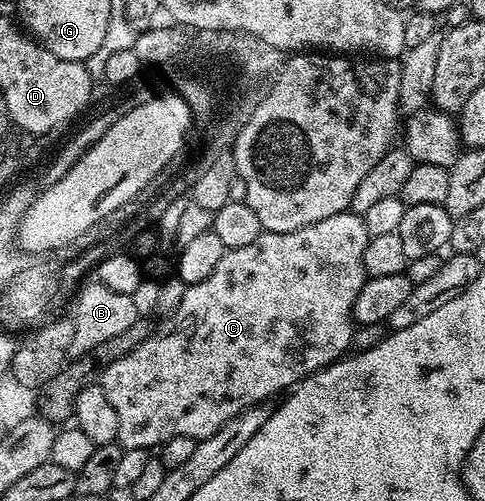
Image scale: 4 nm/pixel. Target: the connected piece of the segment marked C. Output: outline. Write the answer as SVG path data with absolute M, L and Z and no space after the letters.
M346 211L339 215L331 215L331 219L319 219L319 223L311 223L307 227L299 227L295 231L283 231L282 233L263 231L259 235L259 239L255 239L255 243L251 243L248 247L226 249L223 259L219 259L215 271L211 271L211 275L207 275L207 279L203 279L203 283L195 283L184 290L185 294L182 295L177 310L161 326L158 324L143 344L104 366L106 369L99 377L99 384L103 387L103 391L107 391L107 399L111 403L111 407L115 407L115 415L119 418L119 435L116 444L124 450L147 449L153 451L167 439L175 439L175 435L191 435L198 439L210 437L215 435L215 431L219 431L219 427L223 427L223 423L227 423L245 409L268 402L268 397L273 397L276 393L284 394L286 391L292 390L294 386L317 372L318 369L324 369L325 366L340 361L350 352L355 341L353 304L367 280L363 253L367 251L369 238L364 216L360 213Z

